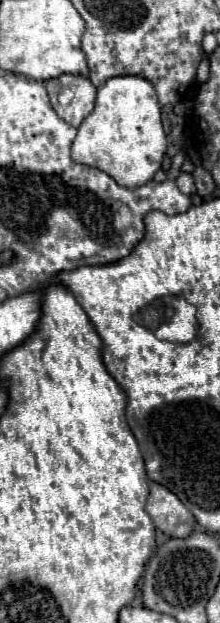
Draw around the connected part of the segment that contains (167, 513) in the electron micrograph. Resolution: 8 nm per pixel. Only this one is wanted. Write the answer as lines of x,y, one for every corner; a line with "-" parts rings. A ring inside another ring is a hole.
150,483
146,513
152,517
156,529
168,537
188,537
196,525
194,515
180,499
158,483

